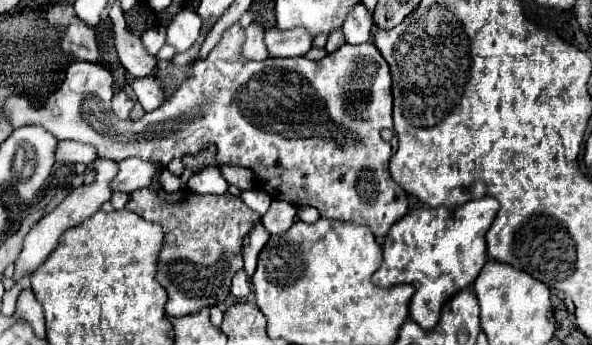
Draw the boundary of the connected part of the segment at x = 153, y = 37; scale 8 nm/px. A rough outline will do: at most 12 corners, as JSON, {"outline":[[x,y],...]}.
{"outline":[[165,26],[141,36],[145,48],[157,54],[165,44]]}

